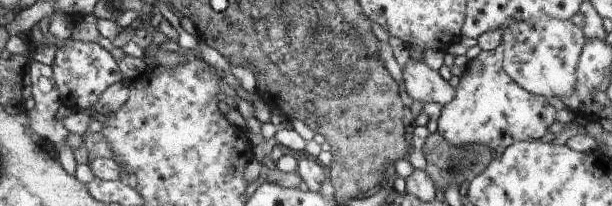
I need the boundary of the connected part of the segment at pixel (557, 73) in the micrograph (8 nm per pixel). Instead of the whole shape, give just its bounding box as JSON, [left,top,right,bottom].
[503,18,584,98]

